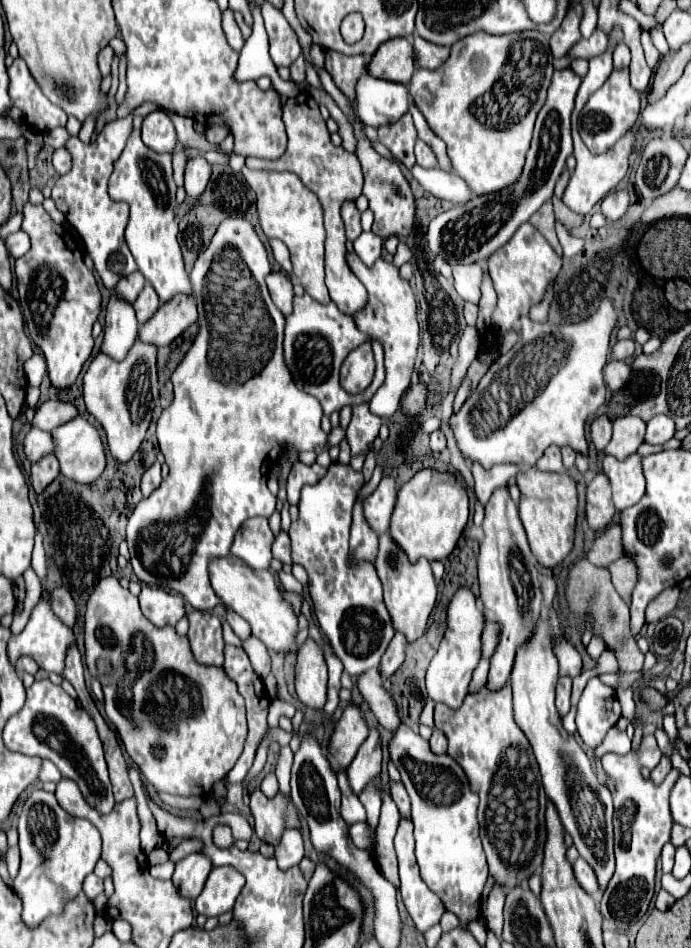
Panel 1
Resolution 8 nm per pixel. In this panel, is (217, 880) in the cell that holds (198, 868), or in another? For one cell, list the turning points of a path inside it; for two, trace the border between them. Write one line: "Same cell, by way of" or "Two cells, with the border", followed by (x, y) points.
Two cells, with the border (193, 902), (202, 892), (206, 879), (213, 867)

